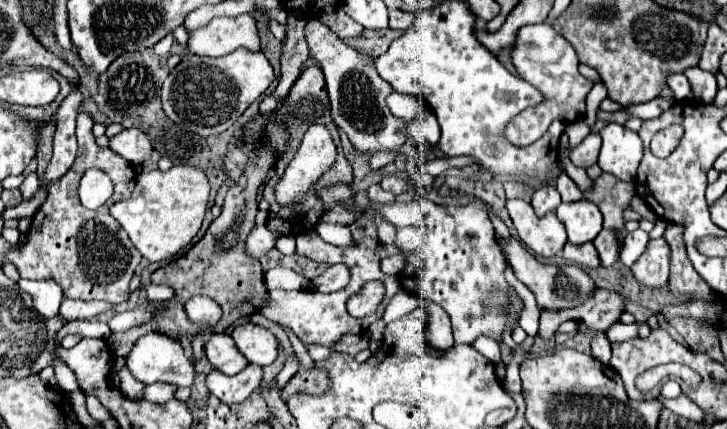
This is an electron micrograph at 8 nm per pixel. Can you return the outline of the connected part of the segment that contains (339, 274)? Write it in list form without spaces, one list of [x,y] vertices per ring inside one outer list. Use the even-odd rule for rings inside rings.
[[[333,264],[311,284],[313,284],[313,290],[317,292],[331,292],[331,290],[345,288],[347,282],[349,282],[349,270],[343,264]]]

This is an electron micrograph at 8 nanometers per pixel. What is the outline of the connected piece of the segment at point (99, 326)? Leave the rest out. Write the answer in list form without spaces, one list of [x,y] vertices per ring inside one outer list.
[[[83,320],[83,322],[69,322],[61,332],[59,338],[61,340],[65,334],[81,334],[81,336],[91,336],[91,338],[109,338],[111,330],[105,322],[101,320]]]

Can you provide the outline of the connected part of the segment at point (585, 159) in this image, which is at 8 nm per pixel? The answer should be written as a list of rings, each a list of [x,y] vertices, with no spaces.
[[[589,134],[579,146],[575,146],[571,150],[571,162],[575,166],[589,168],[589,166],[593,166],[597,162],[599,148],[601,148],[601,136],[599,134]]]

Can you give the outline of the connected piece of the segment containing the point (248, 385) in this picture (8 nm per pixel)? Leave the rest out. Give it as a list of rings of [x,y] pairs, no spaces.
[[[249,364],[243,372],[235,376],[225,376],[219,370],[211,370],[207,374],[207,388],[219,400],[233,404],[233,402],[243,402],[253,390],[257,390],[261,378],[263,378],[263,370],[257,364]]]

